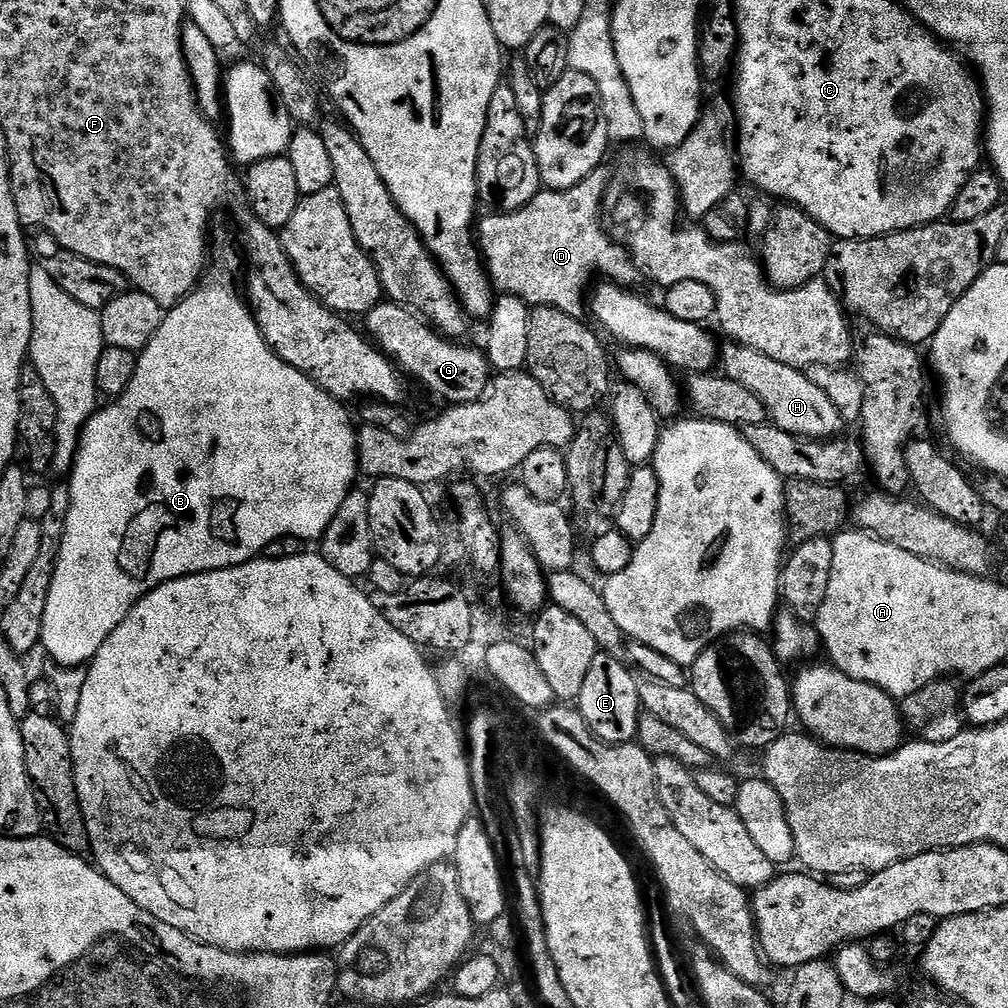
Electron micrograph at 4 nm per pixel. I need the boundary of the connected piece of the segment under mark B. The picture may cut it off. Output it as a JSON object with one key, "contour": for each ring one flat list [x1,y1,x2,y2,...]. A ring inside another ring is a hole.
{"contour":[[215,237,214,247,210,252,210,267,207,269,206,275,197,284,194,291,180,301,174,307,167,309,162,326,158,330,158,334,154,334,154,338,150,338,150,342,144,347,144,351,139,353,136,361,136,373,130,382,130,386,126,386,126,390,121,396,115,400,105,403,103,407,92,413,91,418,86,422,83,432,80,434,80,448,76,451,76,462,72,465,70,473,70,510,68,517,64,523,64,533,62,534,62,542,60,543,60,553,56,559,56,569,54,570,54,582,50,582,50,598,46,598,46,618,42,618,42,638,40,639,43,651,48,651,48,656,59,667,62,668,78,668,87,665,98,654,98,650,102,650,102,642,106,642,106,638,110,638,110,634,114,634,114,630,118,630,118,626,126,618,126,614,130,614,130,610,136,605,147,592,154,591,158,586,162,586,171,580,177,580,183,576,193,576,194,574,202,574,203,572,213,572,214,570,226,570,233,568,239,564,245,564,251,560,257,559,263,553,264,548,281,539,283,536,296,536,298,539,307,542,319,541,324,535,325,530,330,526,330,522,338,514,338,510,346,502,349,492,353,491,352,484,358,477,360,472,360,455,356,452,356,433,357,429,352,428,352,424,348,421,348,412,343,403,334,399,330,393,324,392,313,382,312,377,307,376,304,372,294,370,294,366,290,366,286,362,282,362,282,358,278,358,272,352,272,347,264,340,264,335,260,333,260,327,256,324,256,317,252,315,252,309,247,303,236,293,236,263,241,263,242,256,236,248,227,240,226,237]]}

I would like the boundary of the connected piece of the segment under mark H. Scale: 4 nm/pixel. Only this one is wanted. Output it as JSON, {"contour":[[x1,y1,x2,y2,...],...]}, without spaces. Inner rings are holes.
{"contour":[[728,342,728,345,725,348,723,345,722,348,722,372,734,382,742,382,742,386,746,386,746,390,750,390,754,394,758,394,758,398,762,398,771,423,775,424,777,428,793,432,796,436,806,436,810,440,831,440,839,437,843,433,840,431,846,427,844,415,838,410,838,406,834,406,834,402,830,402,828,395,815,384,811,375,805,374,801,369,776,362,774,358,766,358,764,352,745,348,735,342]]}

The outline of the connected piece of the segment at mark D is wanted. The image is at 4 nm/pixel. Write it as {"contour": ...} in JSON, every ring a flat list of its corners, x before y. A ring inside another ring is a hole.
{"contour":[[603,167,595,168,582,182,578,182,578,186,570,186,570,190,541,190,532,201,519,208,517,212,488,214,492,216,486,217,485,220,483,217,479,221,478,247,487,273,501,293,516,296,529,306,557,308,576,314,579,313,584,287,591,282,595,272,601,272,605,281,632,286,636,274,638,275,636,261,633,260,631,252,623,243,617,242,613,233,606,227,604,191,607,190,608,184,604,181,604,171]]}

